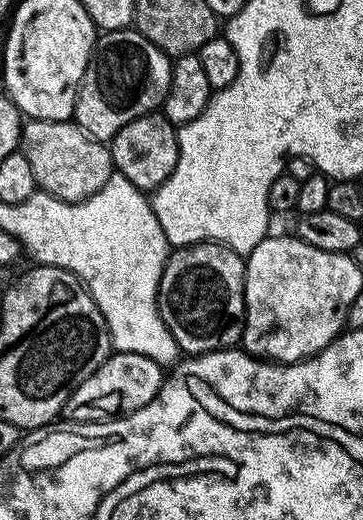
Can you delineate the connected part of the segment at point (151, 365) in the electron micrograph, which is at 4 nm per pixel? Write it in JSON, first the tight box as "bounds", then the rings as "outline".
{"bounds":[61,353,163,422],"outline":[[[111,353],[106,362],[100,364],[100,368],[96,368],[96,372],[92,372],[92,376],[88,376],[88,380],[84,380],[84,384],[80,384],[80,388],[72,392],[72,396],[68,396],[61,417],[68,422],[105,422],[111,418],[128,415],[133,410],[144,408],[144,404],[148,404],[157,396],[163,377],[163,367],[158,366],[156,360],[148,360],[148,356]]]}

